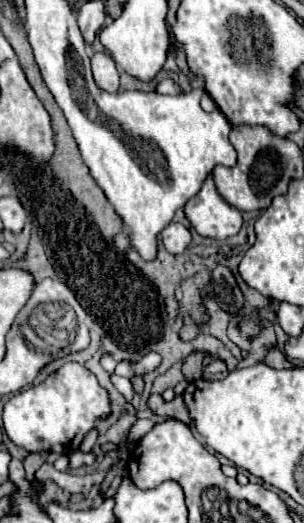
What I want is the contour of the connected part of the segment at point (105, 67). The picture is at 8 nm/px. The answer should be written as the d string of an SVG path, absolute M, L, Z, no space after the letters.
M95 52L91 56L91 68L93 68L93 78L97 86L105 92L117 92L119 88L119 72L115 68L115 62L109 54L105 52Z

